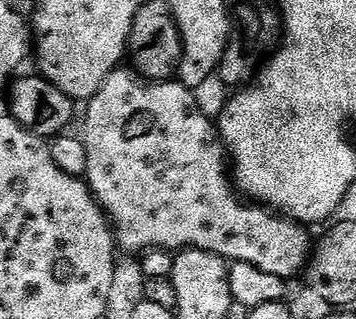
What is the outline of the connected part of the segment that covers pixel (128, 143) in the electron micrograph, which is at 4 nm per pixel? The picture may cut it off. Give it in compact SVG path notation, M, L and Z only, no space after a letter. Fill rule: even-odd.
M118 67L105 80L103 87L99 87L97 94L84 106L85 133L83 132L83 140L87 151L87 167L83 177L89 190L93 193L93 198L97 200L98 205L109 218L120 252L125 255L145 255L152 250L198 249L219 255L230 263L235 261L251 263L251 267L259 267L259 271L267 271L267 275L279 275L286 279L292 279L298 274L300 276L306 270L313 251L313 241L310 241L308 235L310 232L298 222L291 221L284 215L278 215L274 210L260 203L246 203L242 200L231 180L231 169L227 164L227 150L219 136L218 126L214 122L213 125L209 122L208 115L201 110L201 105L197 102L197 96L198 94L194 90L182 85L180 80L170 79L154 83L138 75L132 68Z

